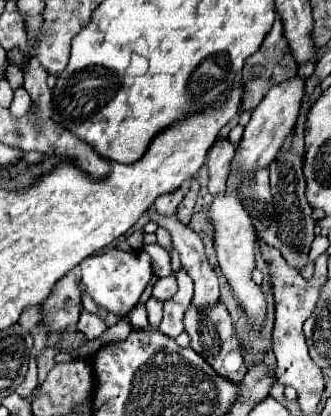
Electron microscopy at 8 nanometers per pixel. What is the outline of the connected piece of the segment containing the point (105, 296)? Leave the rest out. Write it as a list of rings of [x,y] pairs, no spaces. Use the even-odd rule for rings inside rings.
[[[110,248],[104,254],[88,256],[86,260],[80,262],[80,280],[86,288],[86,292],[92,296],[92,300],[100,308],[122,318],[138,304],[142,292],[146,290],[148,282],[152,280],[152,262],[144,250],[122,252],[118,248]]]

